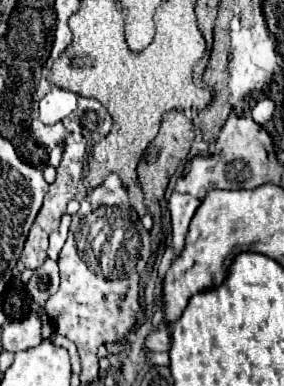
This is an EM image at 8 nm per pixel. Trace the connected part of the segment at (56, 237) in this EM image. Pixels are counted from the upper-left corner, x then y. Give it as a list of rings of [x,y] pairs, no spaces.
[[[63,214],[59,228],[49,236],[49,250],[47,250],[47,254],[49,254],[51,260],[57,260],[57,258],[59,258],[59,252],[61,252],[65,240],[67,240],[69,222],[71,222],[71,216],[69,216],[69,214]]]

